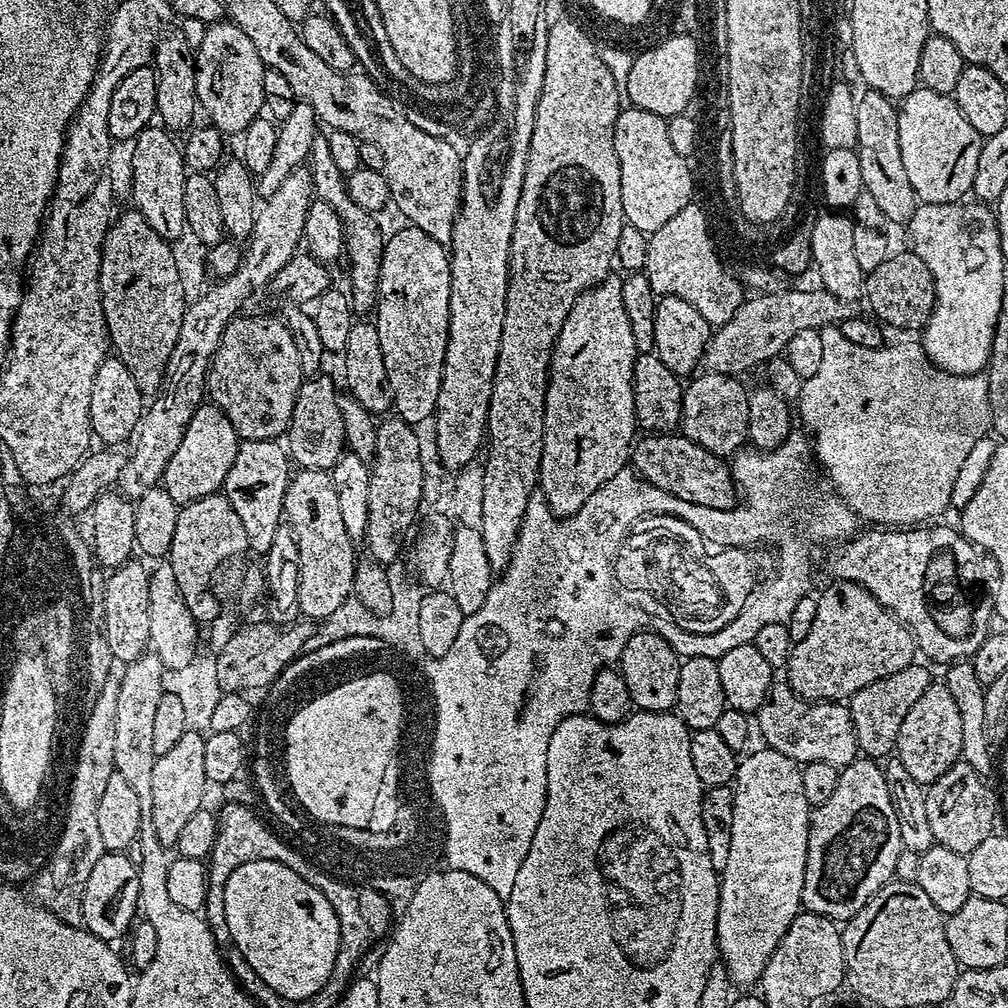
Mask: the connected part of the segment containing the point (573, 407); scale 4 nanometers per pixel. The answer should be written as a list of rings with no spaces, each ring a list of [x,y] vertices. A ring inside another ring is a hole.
[[[609,275],[603,284],[587,291],[577,300],[552,348],[552,365],[548,368],[548,389],[544,403],[544,437],[538,481],[539,495],[555,516],[573,516],[614,474],[625,471],[638,436],[634,410],[634,361],[637,350],[626,306],[622,306],[623,279]]]

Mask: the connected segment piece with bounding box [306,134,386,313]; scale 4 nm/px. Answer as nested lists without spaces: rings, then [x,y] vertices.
[[[318,134],[314,138],[313,148],[308,154],[307,167],[312,174],[312,190],[319,199],[330,202],[334,210],[338,213],[338,218],[342,218],[344,223],[344,250],[348,264],[348,284],[350,289],[350,299],[353,309],[357,313],[364,312],[373,307],[378,299],[378,289],[380,287],[380,256],[384,252],[385,233],[380,233],[380,224],[373,213],[362,210],[358,202],[348,193],[348,182],[346,173],[338,170],[334,158],[330,154],[330,142],[327,135]]]

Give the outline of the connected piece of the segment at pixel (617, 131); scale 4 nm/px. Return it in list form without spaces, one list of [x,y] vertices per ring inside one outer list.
[[[625,107],[618,114],[614,126],[614,150],[618,154],[618,166],[622,178],[622,210],[627,223],[634,225],[638,230],[646,234],[657,232],[678,210],[682,210],[687,204],[693,203],[692,196],[692,172],[688,169],[689,161],[674,150],[668,133],[668,121],[658,114],[650,114],[641,108]]]

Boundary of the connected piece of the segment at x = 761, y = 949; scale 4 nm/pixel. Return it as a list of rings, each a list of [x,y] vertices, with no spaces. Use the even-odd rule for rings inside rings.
[[[767,746],[761,749],[761,752],[756,752],[753,756],[745,755],[737,763],[732,788],[734,822],[730,830],[730,854],[726,857],[724,871],[719,873],[716,946],[719,959],[736,986],[755,985],[766,970],[766,962],[770,962],[790,922],[794,922],[794,918],[802,911],[802,886],[806,874],[810,809],[806,802],[806,794],[802,794],[800,768],[795,760],[786,758],[786,754],[778,754]]]

